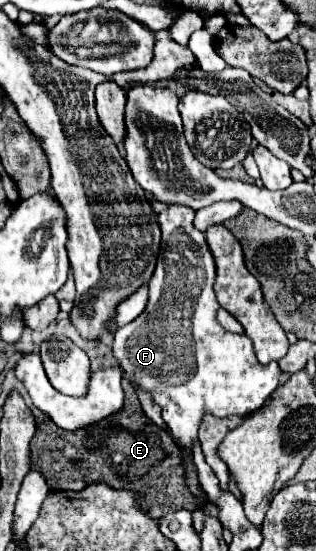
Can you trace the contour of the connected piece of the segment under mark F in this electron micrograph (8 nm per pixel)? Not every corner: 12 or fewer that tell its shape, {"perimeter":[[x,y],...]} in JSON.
{"perimeter":[[195,212],[159,214],[149,304],[113,356],[189,456],[203,414],[259,410],[277,362],[215,320]]}

